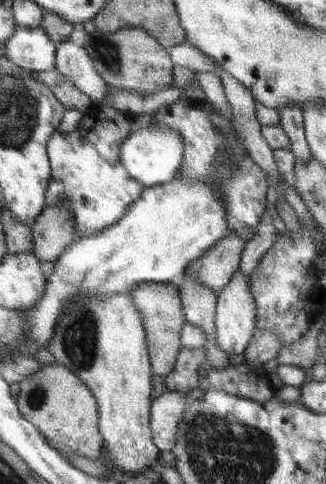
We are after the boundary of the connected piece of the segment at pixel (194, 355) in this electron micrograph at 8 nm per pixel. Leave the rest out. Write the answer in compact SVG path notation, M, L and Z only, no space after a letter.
M182 348L175 362L173 373L165 376L169 391L181 391L187 393L199 385L198 366L205 360L204 350L188 350Z

